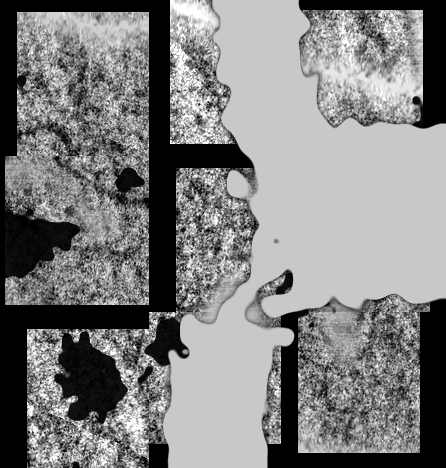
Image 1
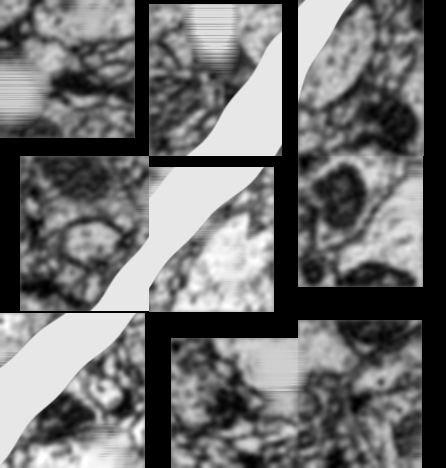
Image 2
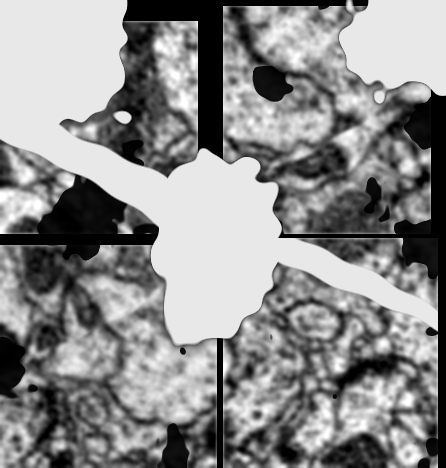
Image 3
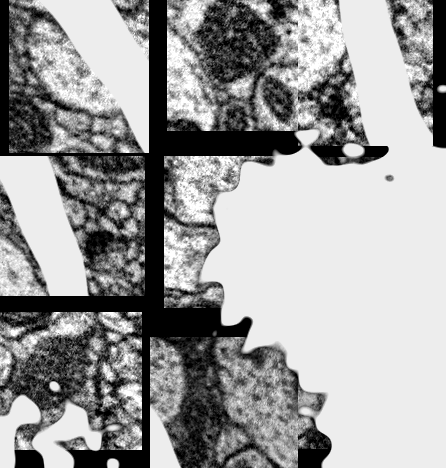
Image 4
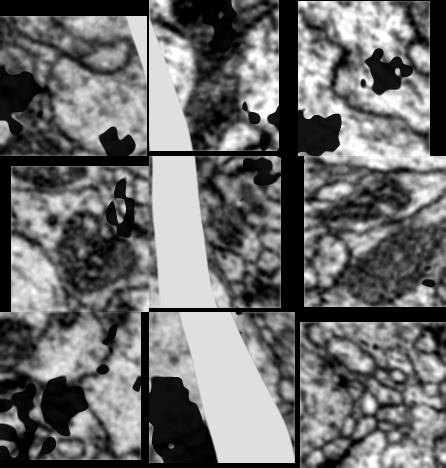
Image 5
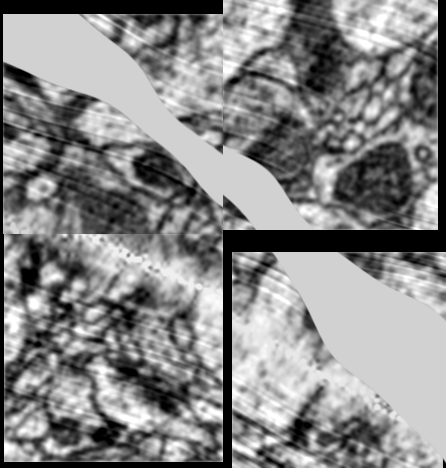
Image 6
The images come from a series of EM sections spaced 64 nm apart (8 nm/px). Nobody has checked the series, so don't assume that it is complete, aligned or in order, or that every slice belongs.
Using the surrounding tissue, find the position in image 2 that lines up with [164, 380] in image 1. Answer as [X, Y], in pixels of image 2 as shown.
[5, 30]

